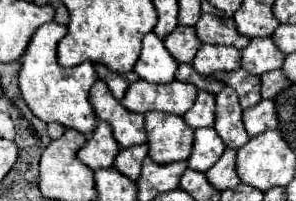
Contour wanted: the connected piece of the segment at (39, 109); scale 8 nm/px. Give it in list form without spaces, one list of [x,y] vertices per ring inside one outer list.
[[[57,22],[43,24],[33,36],[21,58],[19,70],[19,90],[31,112],[43,122],[57,122],[65,128],[73,128],[89,136],[97,126],[95,112],[87,100],[91,84],[97,80],[91,62],[83,62],[73,68],[63,68],[57,64],[57,44],[67,34],[67,28]]]

